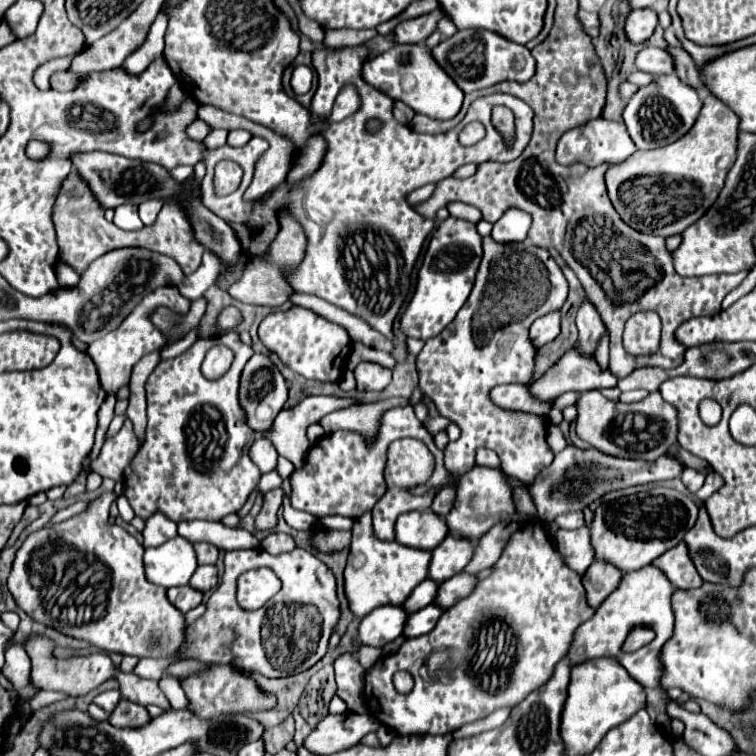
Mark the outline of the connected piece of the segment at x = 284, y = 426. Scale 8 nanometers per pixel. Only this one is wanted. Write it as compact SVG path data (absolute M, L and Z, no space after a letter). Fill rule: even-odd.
M327 395L307 397L307 399L303 399L301 403L297 403L295 407L283 409L283 411L275 417L273 425L271 425L265 433L257 433L257 435L263 437L263 439L269 439L269 441L275 445L275 449L277 449L277 453L279 453L281 457L287 457L297 469L301 469L303 463L305 463L305 453L307 453L307 449L311 447L311 443L309 443L309 439L307 439L307 427L309 427L311 423L321 421L321 417L325 417L327 413L337 411L337 409L343 409L343 407L349 407L349 405L353 405L353 403L355 403L353 399L339 399L339 397L327 397Z

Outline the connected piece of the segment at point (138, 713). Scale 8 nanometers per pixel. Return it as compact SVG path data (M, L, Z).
M121 699L119 705L113 709L113 713L109 715L109 723L113 727L141 727L149 719L151 717L143 705L137 705L125 699Z

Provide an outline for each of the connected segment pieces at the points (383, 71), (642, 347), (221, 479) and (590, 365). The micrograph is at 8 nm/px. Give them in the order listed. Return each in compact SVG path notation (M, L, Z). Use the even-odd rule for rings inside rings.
M393 45L383 55L367 61L361 69L361 77L371 87L385 95L391 93L393 99L407 103L415 113L429 115L431 119L453 119L463 105L461 89L457 89L455 81L437 65L431 51L423 45Z
M641 311L629 317L623 332L623 347L631 355L657 353L661 343L661 319L655 311Z
M227 331L211 339L199 337L185 353L161 361L151 373L145 385L149 417L147 441L123 473L123 495L129 499L137 517L147 521L159 511L175 523L191 519L221 521L245 505L261 477L247 455L255 433L247 427L237 401L239 375L251 355L253 349L239 339L239 333ZM205 341L225 345L235 355L231 369L215 381L201 373Z
M577 347L569 349L545 375L529 385L529 393L541 401L551 401L567 391L589 391L616 387L618 378L601 369L593 357L577 353Z

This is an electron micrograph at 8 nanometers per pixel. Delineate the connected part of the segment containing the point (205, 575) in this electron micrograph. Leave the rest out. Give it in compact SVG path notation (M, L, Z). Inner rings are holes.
M199 565L193 573L189 585L201 593L211 591L217 585L217 567L215 565Z

